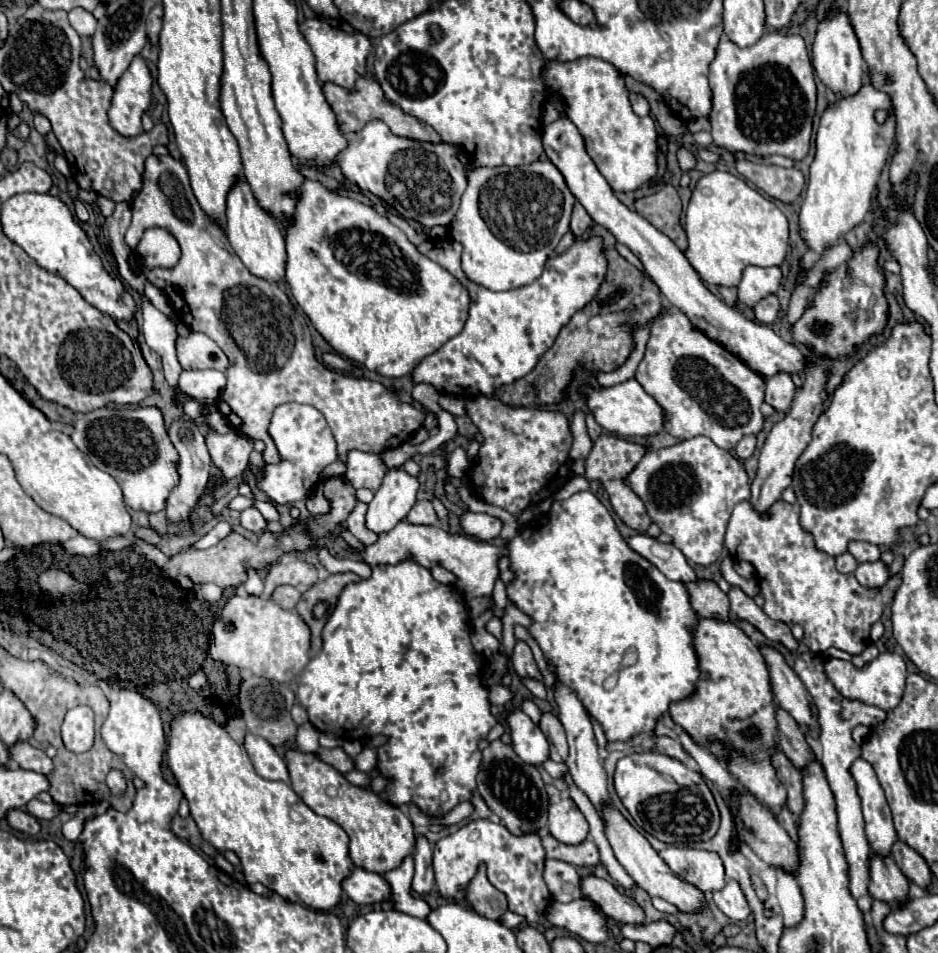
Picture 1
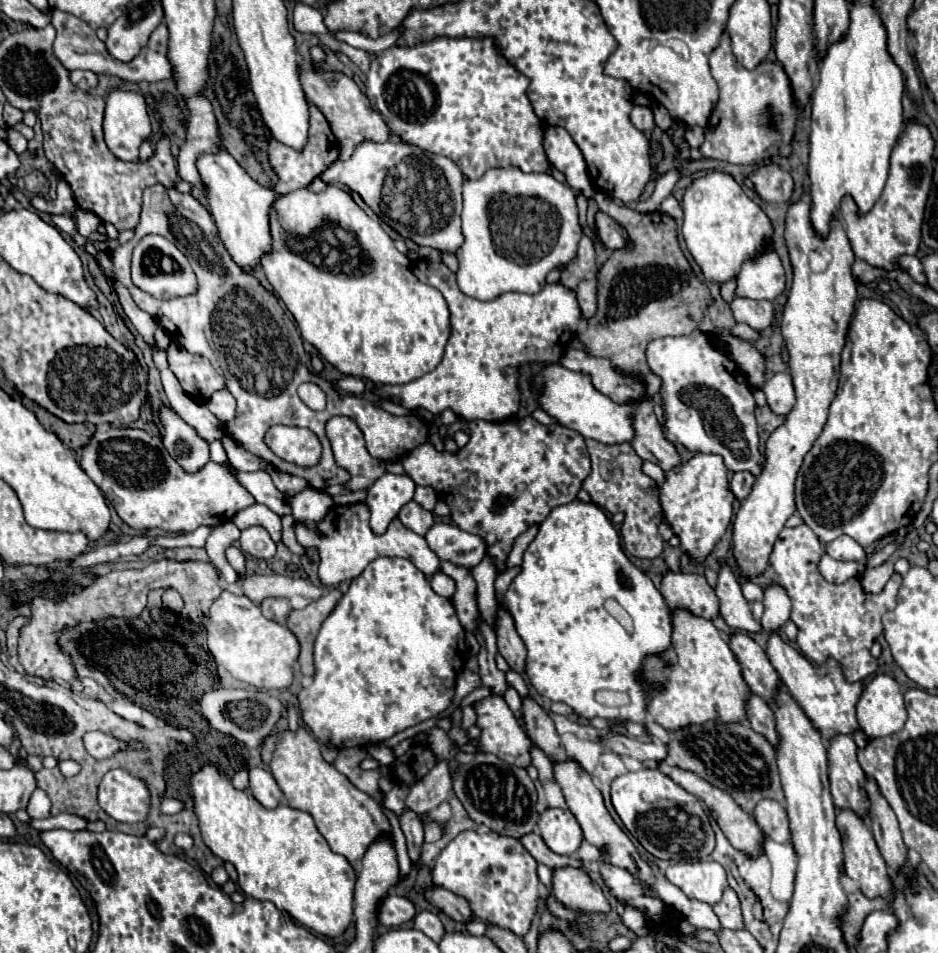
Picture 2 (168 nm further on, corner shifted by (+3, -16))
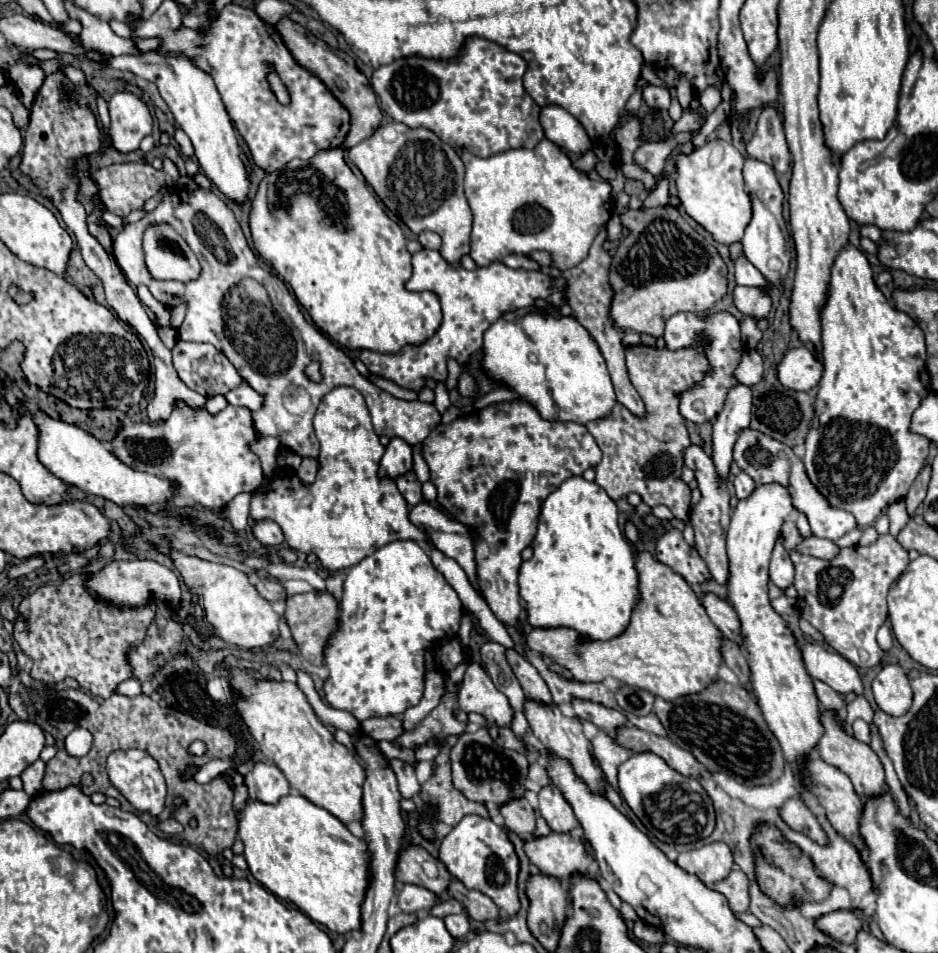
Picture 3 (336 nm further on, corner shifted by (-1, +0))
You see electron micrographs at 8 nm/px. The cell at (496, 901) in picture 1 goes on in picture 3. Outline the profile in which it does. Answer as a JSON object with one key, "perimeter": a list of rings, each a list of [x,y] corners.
{"perimeter":[[[410,846],[400,852],[396,880],[404,882],[404,884],[424,886],[430,892],[440,896],[440,894],[448,892],[452,874],[438,858],[432,858],[424,848]]]}

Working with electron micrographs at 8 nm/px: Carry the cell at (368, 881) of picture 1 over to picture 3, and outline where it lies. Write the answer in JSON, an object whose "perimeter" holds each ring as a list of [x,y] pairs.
{"perimeter":[[[406,884],[402,892],[398,894],[398,908],[402,912],[418,912],[418,910],[430,910],[436,904],[436,894],[422,886]]]}

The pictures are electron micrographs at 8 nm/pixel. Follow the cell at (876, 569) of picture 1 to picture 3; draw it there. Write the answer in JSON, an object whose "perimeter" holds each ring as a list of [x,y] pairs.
{"perimeter":[[[894,502],[888,506],[888,516],[890,516],[890,534],[896,536],[904,524],[908,522],[908,514],[906,514],[906,508],[904,508],[904,502]]]}

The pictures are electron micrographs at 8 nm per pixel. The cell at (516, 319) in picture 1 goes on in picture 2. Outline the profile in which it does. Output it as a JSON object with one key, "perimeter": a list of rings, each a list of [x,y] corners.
{"perimeter":[[[418,260],[412,264],[414,276],[440,290],[444,296],[448,310],[450,310],[450,338],[444,350],[442,362],[428,374],[424,374],[418,380],[412,380],[408,384],[398,384],[398,386],[376,386],[374,392],[382,398],[398,398],[400,406],[404,408],[426,408],[432,414],[440,414],[446,408],[454,410],[454,414],[462,420],[506,420],[512,418],[518,412],[518,400],[520,392],[516,388],[518,382],[518,364],[524,362],[538,362],[538,364],[552,364],[558,362],[564,350],[568,348],[572,336],[578,332],[582,316],[580,316],[580,306],[576,304],[576,294],[564,288],[560,282],[556,284],[546,284],[538,294],[518,294],[518,292],[506,292],[500,294],[492,300],[476,300],[460,292],[456,284],[456,274],[448,270],[446,264],[442,262],[428,262],[428,260]]]}

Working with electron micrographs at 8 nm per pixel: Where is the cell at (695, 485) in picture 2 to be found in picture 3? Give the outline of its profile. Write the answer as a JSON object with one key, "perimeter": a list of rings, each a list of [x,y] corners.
{"perimeter":[[[734,386],[728,392],[724,410],[714,420],[712,430],[712,462],[720,480],[728,480],[732,464],[732,446],[736,442],[738,430],[750,424],[752,392],[748,386]]]}

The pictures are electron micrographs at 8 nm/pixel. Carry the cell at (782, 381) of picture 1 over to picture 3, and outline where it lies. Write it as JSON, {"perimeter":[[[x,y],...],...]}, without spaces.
{"perimeter":[[[806,346],[792,348],[784,354],[778,364],[778,380],[792,390],[810,392],[818,386],[822,376],[822,362],[814,358],[812,350]]]}

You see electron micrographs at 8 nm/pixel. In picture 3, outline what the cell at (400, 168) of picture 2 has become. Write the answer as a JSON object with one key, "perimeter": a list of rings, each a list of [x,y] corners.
{"perimeter":[[[392,122],[380,126],[370,138],[352,146],[348,158],[358,166],[390,212],[400,216],[412,232],[432,230],[440,234],[440,254],[450,264],[460,264],[460,258],[470,250],[472,212],[464,198],[464,164],[448,144],[432,130],[408,128],[400,122]]]}

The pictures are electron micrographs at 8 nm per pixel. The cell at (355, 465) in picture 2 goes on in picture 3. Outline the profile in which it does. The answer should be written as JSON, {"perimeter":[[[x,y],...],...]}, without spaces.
{"perimeter":[[[346,386],[334,388],[322,398],[314,416],[314,428],[320,440],[320,458],[318,458],[320,470],[318,470],[316,482],[312,486],[304,486],[298,480],[294,470],[290,468],[278,470],[276,476],[264,488],[264,492],[252,498],[250,516],[254,520],[262,520],[262,518],[274,520],[282,528],[284,538],[292,550],[298,550],[304,554],[314,552],[322,562],[322,566],[332,572],[350,568],[358,564],[362,558],[370,556],[374,550],[396,540],[414,540],[418,544],[426,544],[432,550],[434,544],[430,542],[426,532],[422,528],[416,528],[408,520],[410,508],[406,500],[400,496],[396,482],[388,478],[384,480],[378,478],[378,466],[380,466],[380,458],[384,456],[384,446],[380,444],[380,438],[372,428],[370,412],[364,404],[364,396],[360,396],[356,388],[346,388]]]}

